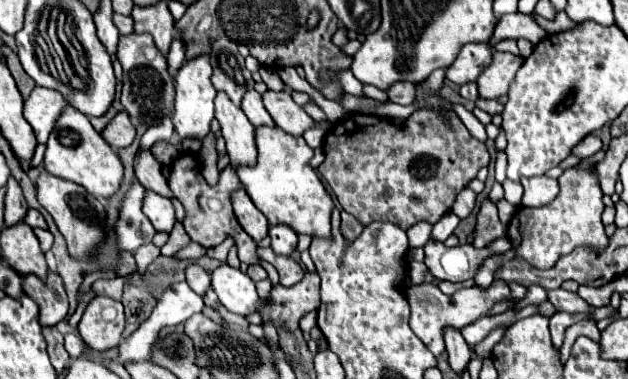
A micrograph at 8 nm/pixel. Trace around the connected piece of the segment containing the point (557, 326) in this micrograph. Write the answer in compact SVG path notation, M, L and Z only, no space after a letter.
M555 312L549 318L549 330L551 330L551 338L553 338L553 346L559 350L563 344L563 336L565 330L585 318L591 318L591 314L569 314L569 312Z

